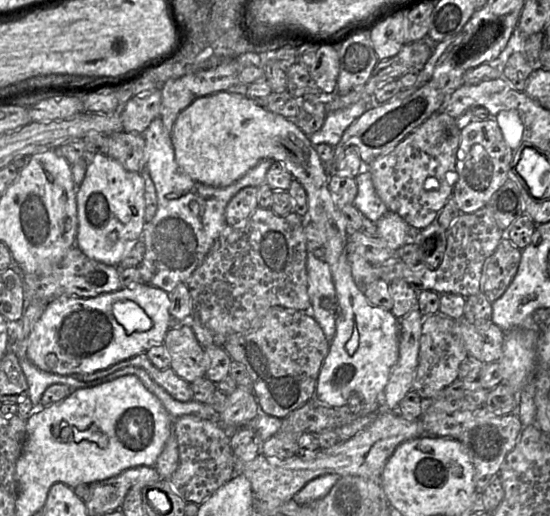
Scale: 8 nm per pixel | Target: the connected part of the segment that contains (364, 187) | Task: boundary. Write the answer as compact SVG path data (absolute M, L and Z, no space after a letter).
M364 169L355 177L357 195L353 205L368 220L376 223L389 210L377 195L372 177L368 169Z

